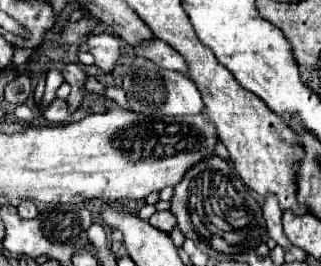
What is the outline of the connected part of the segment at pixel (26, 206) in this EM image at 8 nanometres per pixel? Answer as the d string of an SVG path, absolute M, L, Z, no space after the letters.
M23 200L23 202L17 206L17 210L19 210L19 214L21 214L23 218L27 218L27 220L31 220L31 218L35 218L35 216L39 214L39 210L37 210L37 206L35 206L33 200Z

